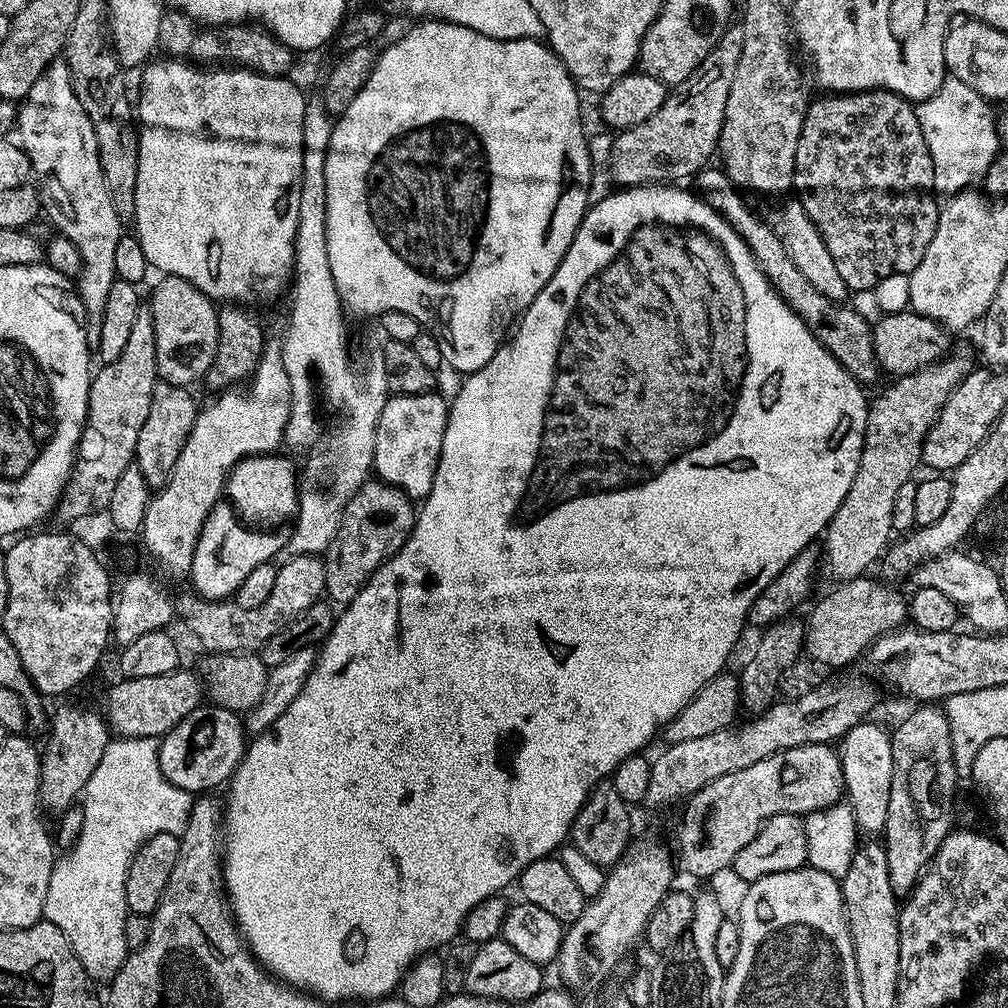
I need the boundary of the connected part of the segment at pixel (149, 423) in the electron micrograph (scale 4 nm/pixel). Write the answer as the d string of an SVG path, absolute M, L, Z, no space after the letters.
M157 382L150 402L150 414L146 414L146 423L138 430L138 446L134 457L135 467L139 468L142 478L146 478L149 489L159 490L172 477L178 454L196 424L198 403L189 389L182 384Z

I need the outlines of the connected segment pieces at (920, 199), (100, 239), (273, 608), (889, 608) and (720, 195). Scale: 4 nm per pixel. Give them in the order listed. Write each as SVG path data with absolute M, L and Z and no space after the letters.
M873 90L870 92L845 92L843 94L824 94L821 95L821 100L813 99L808 106L808 113L804 115L802 122L802 134L798 138L798 150L794 158L794 174L792 175L792 188L794 189L795 199L799 200L800 204L806 210L806 214L810 214L810 218L814 222L814 226L818 226L818 234L822 234L822 242L826 242L826 250L830 250L830 258L834 258L834 266L838 266L838 274L842 274L842 282L848 284L849 289L852 290L872 290L875 289L878 282L882 282L882 278L890 278L894 274L903 272L911 274L918 266L918 262L922 262L922 254L926 254L926 246L930 242L930 238L934 238L936 233L936 223L940 217L938 211L938 203L932 197L932 187L936 184L936 172L938 172L938 165L930 158L930 150L926 146L926 138L922 134L922 126L918 126L918 118L916 117L915 107L904 97L894 94L893 92L886 92L883 90Z
M67 63L49 64L38 82L34 82L16 114L14 128L17 133L20 131L18 143L32 164L43 215L48 215L56 227L55 231L70 238L78 254L82 254L78 277L80 300L88 311L88 346L95 350L100 345L106 298L110 295L110 286L114 286L117 280L114 253L122 235L122 221L114 210L114 202L110 202L110 190L102 174L94 126L86 110L82 110L78 94L74 94Z
M319 555L296 556L283 561L277 567L273 590L266 598L266 602L262 602L262 606L254 606L254 610L242 610L242 606L238 606L235 599L232 598L209 602L199 594L191 594L192 596L184 596L178 600L178 616L179 619L180 616L184 619L185 626L200 639L205 653L247 652L256 654L259 653L262 646L266 646L267 640L273 634L278 634L278 630L282 630L282 626L290 626L290 622L294 622L294 618L302 614L302 610L310 610L310 606L314 606L317 600L325 595L325 582L326 570L323 559Z
M867 575L863 576L855 576L853 580L845 580L843 582L837 583L835 586L836 589L833 592L828 592L824 597L821 598L820 601L817 602L816 605L812 608L812 613L809 616L806 616L806 623L804 626L804 650L803 655L805 657L809 656L810 659L813 660L816 664L825 664L828 668L844 668L847 666L851 660L856 660L865 655L868 649L871 648L874 641L876 641L879 636L885 636L888 632L894 632L897 628L901 627L905 623L906 617L908 616L908 600L906 596L903 596L900 592L895 592L894 589L891 588L888 584L879 584L876 580L868 580L869 577Z
M705 166L698 173L700 180L699 191L706 194L708 205L721 216L746 242L752 256L760 264L765 278L772 283L776 293L781 296L785 304L789 304L800 315L802 322L818 338L834 359L847 370L861 385L869 386L876 380L876 375L881 375L880 363L874 354L874 338L872 337L873 325L862 314L858 314L851 306L844 302L837 302L818 294L810 282L806 282L806 274L790 262L790 254L786 254L782 242L778 242L778 234L774 234L771 223L767 219L759 220L748 209L748 204L743 200L735 184L728 179L727 172L719 167Z

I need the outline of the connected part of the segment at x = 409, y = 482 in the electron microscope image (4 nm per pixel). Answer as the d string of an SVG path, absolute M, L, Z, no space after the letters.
M433 390L422 394L389 395L378 417L371 467L385 484L407 494L413 502L423 501L434 486L434 474L442 454L450 404Z

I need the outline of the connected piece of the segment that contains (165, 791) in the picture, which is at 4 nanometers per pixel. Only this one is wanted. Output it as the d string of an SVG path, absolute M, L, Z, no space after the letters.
M157 738L109 739L98 767L91 774L90 781L82 793L80 807L83 810L83 822L78 842L52 865L46 902L43 903L43 919L58 926L66 934L89 979L98 984L109 983L130 955L125 936L125 920L130 914L125 896L125 880L137 850L160 833L182 836L189 822L193 795L166 779L158 762L159 753Z

